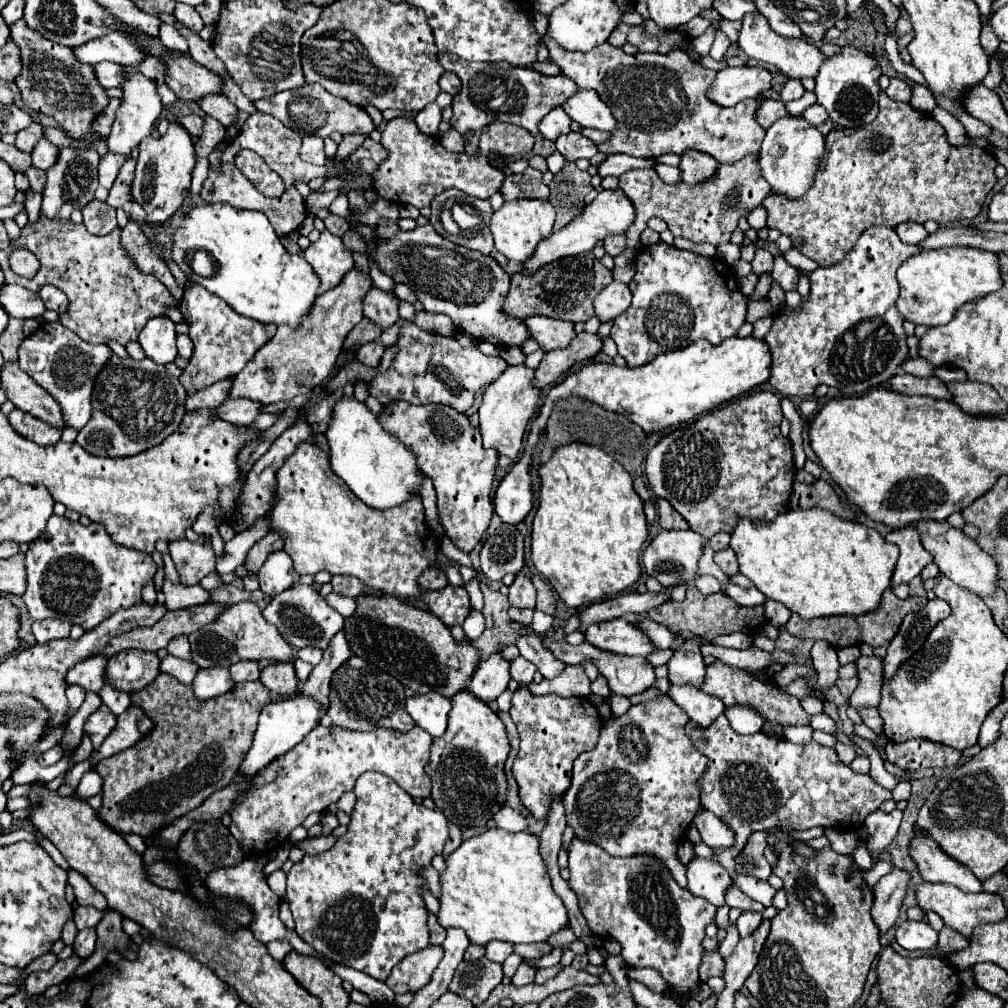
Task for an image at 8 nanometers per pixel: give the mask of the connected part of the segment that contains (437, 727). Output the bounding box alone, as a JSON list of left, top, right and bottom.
[406,693,450,737]

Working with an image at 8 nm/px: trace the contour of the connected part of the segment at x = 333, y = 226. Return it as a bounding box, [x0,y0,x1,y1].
[324,215,350,237]

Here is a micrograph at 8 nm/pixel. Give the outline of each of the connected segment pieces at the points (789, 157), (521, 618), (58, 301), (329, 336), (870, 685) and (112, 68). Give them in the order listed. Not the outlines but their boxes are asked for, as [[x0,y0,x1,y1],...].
[[760,117,824,199],[508,609,532,625],[38,285,68,313],[228,267,374,403],[850,657,882,711],[94,63,128,89]]

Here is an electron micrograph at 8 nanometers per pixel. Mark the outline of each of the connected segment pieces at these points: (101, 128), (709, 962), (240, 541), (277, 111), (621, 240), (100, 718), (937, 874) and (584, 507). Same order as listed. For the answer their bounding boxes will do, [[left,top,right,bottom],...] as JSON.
[[94,99,122,139],[700,953,724,981],[216,517,270,573],[254,83,376,137],[604,237,626,257],[84,705,116,751],[910,837,982,893],[532,443,648,607]]

